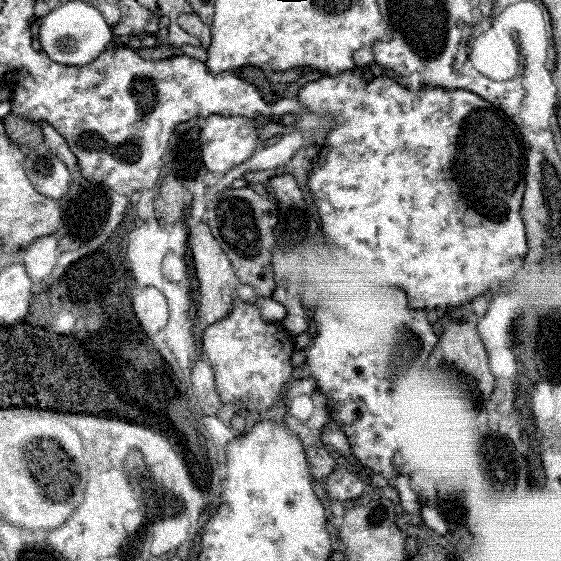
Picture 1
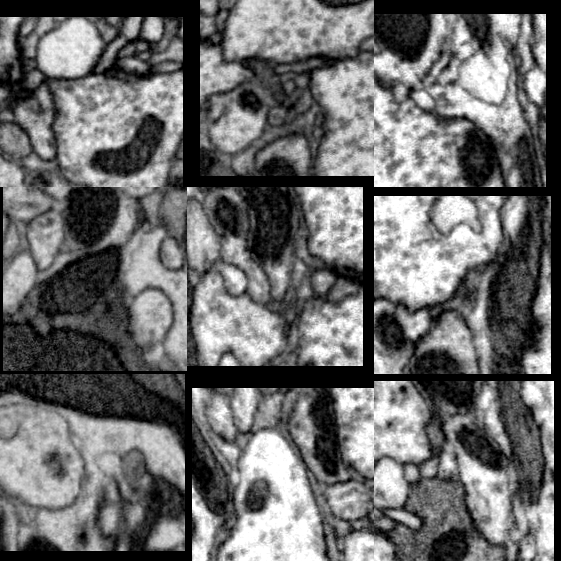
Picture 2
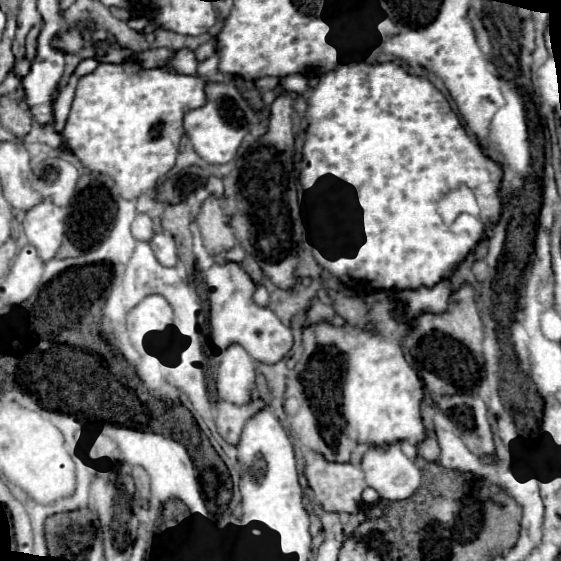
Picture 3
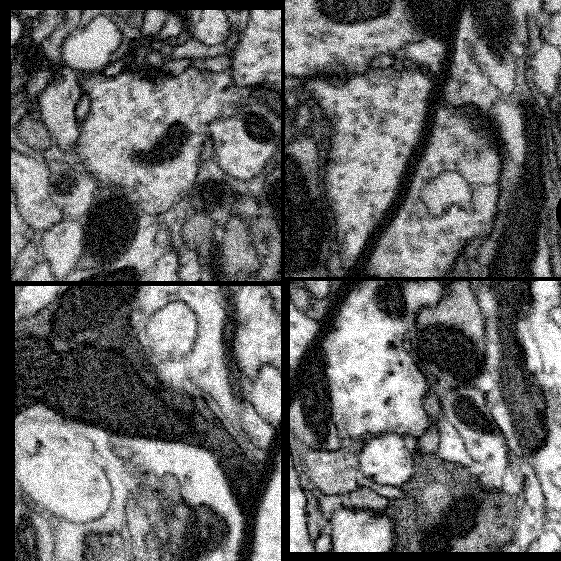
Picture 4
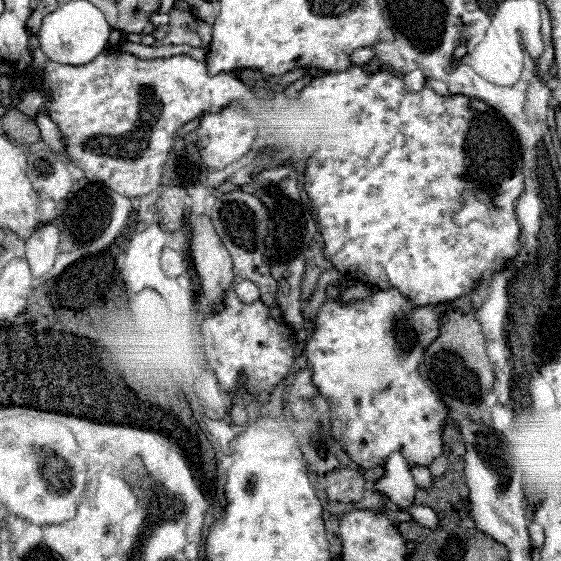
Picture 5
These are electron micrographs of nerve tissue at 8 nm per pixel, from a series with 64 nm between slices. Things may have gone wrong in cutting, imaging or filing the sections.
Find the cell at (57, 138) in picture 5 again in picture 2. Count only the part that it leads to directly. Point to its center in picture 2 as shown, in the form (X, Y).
(35, 113)

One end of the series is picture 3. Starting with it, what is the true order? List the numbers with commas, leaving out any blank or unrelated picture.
3, 4, 2, 5, 1

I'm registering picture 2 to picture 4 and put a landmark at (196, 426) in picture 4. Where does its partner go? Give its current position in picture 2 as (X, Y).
(165, 405)

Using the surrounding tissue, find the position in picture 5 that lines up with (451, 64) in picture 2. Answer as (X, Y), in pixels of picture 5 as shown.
(467, 50)

